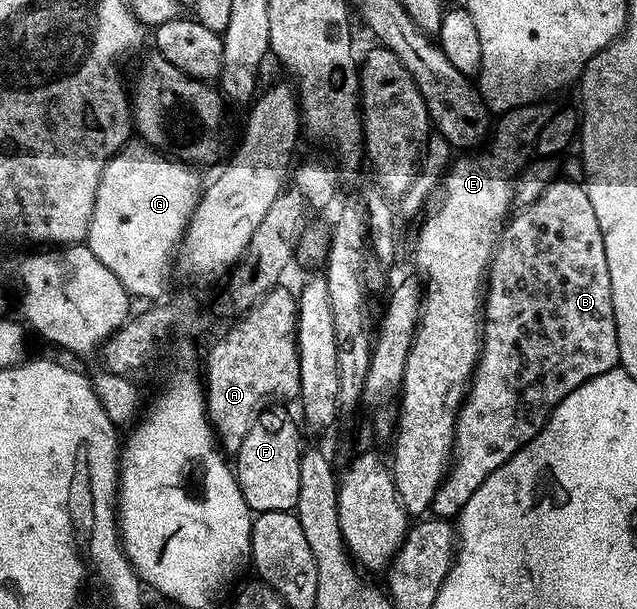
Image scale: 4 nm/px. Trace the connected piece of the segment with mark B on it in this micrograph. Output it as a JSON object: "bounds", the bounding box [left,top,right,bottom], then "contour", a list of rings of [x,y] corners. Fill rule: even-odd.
{"bounds":[432,178,620,517],"contour":[[[557,178],[537,200],[523,205],[519,211],[505,223],[488,264],[486,291],[482,296],[480,355],[466,395],[456,411],[452,458],[444,481],[432,498],[433,517],[459,517],[474,490],[542,431],[552,416],[552,409],[566,394],[578,390],[590,378],[606,374],[620,362],[610,266],[606,266],[602,226],[598,226],[594,206],[590,206],[587,187]]]}

